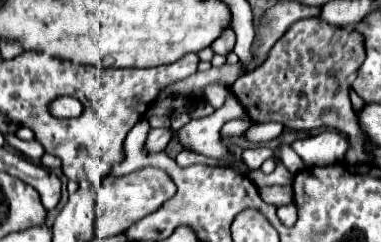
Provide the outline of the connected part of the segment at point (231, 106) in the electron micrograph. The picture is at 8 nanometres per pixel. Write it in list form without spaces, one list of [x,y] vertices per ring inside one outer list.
[[[229,91],[227,103],[221,109],[217,109],[209,117],[191,119],[179,131],[173,131],[173,135],[183,145],[183,149],[189,149],[193,153],[201,153],[207,157],[215,157],[215,159],[233,161],[235,171],[245,173],[247,165],[243,163],[243,159],[233,157],[229,153],[229,149],[225,147],[225,143],[219,139],[219,129],[223,127],[223,123],[227,123],[231,119],[245,119],[251,123],[251,119],[247,119],[247,113],[243,111],[243,107],[239,107],[239,101],[235,101],[235,95],[231,95],[231,91]]]

